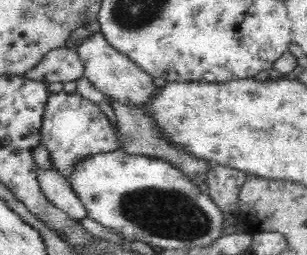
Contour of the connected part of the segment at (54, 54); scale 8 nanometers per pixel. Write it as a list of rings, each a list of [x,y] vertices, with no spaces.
[[[63,47],[52,49],[43,56],[43,59],[32,68],[26,71],[23,76],[28,79],[36,79],[53,82],[66,82],[76,80],[84,74],[86,65],[84,59],[75,48]]]

